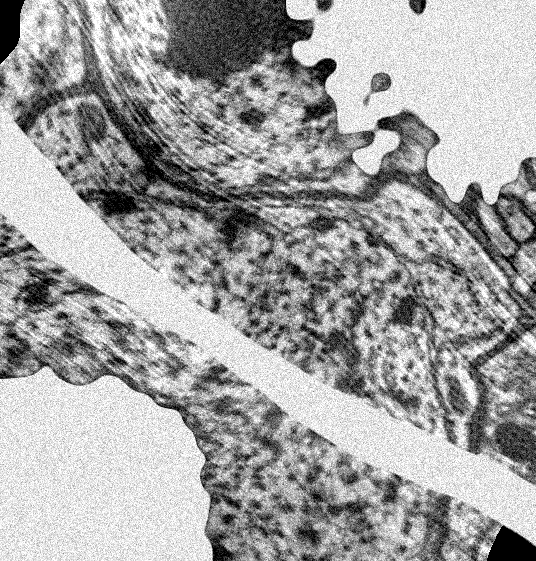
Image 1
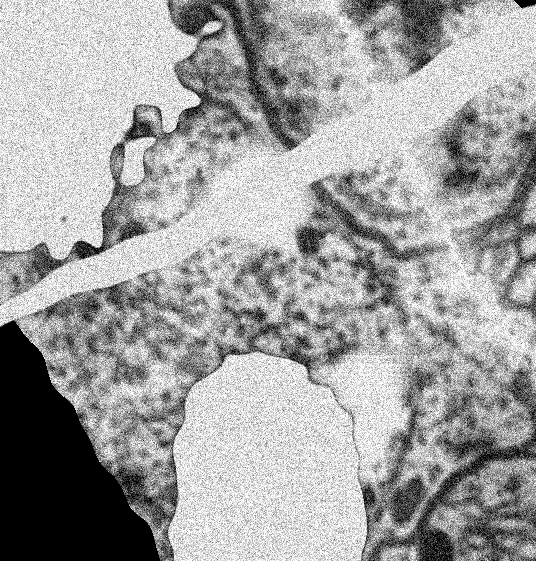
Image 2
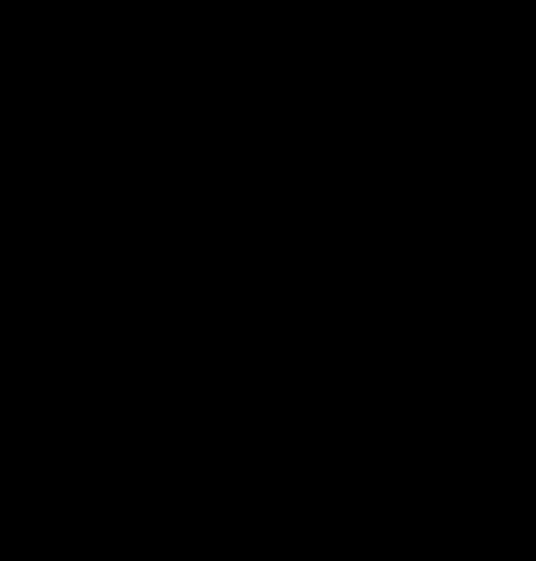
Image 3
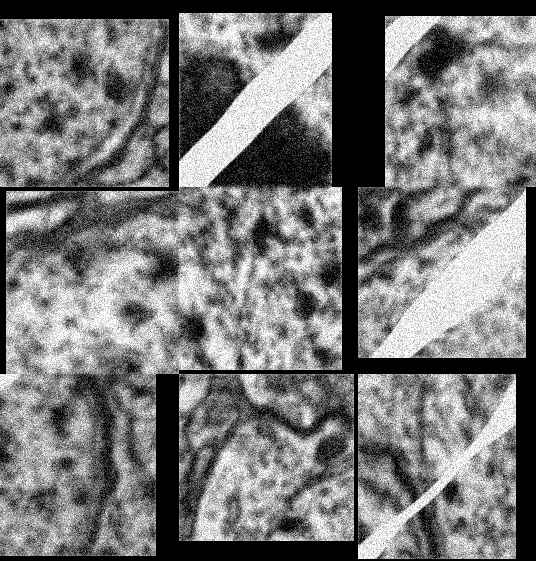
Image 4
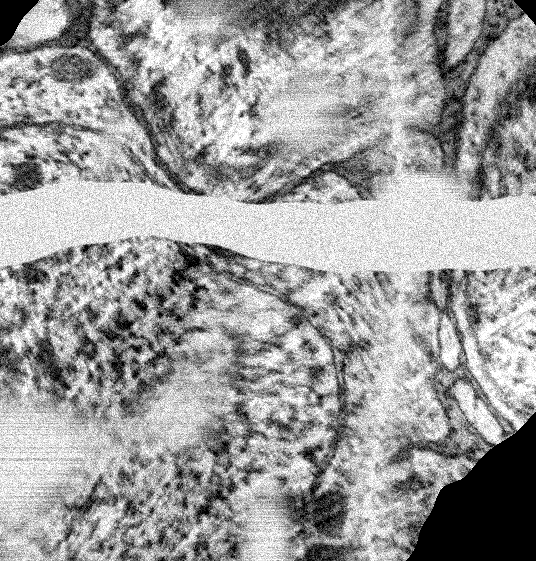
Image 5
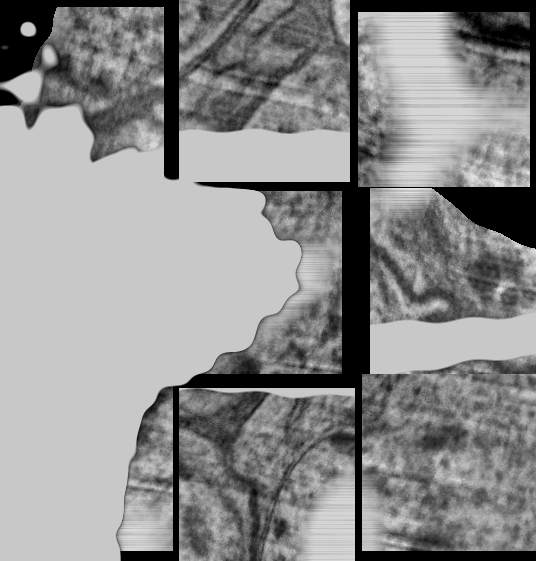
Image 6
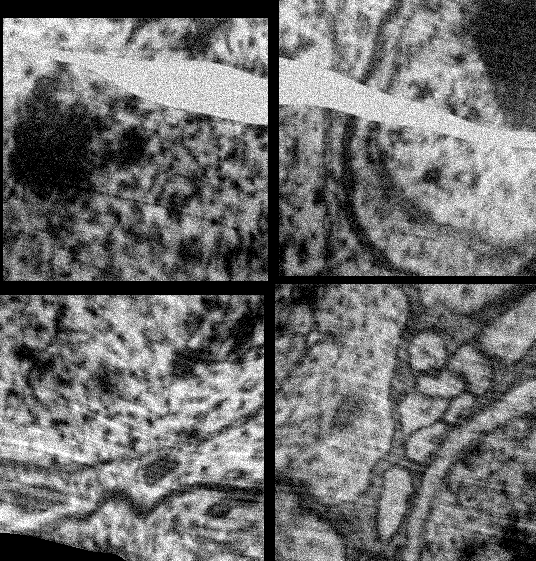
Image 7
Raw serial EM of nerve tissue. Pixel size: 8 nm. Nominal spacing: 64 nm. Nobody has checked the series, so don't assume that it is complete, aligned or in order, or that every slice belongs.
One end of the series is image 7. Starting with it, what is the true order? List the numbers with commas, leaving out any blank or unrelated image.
7, 5, 2, 1, 6, 4

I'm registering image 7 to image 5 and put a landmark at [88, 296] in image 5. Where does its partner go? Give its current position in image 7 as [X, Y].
[209, 147]

